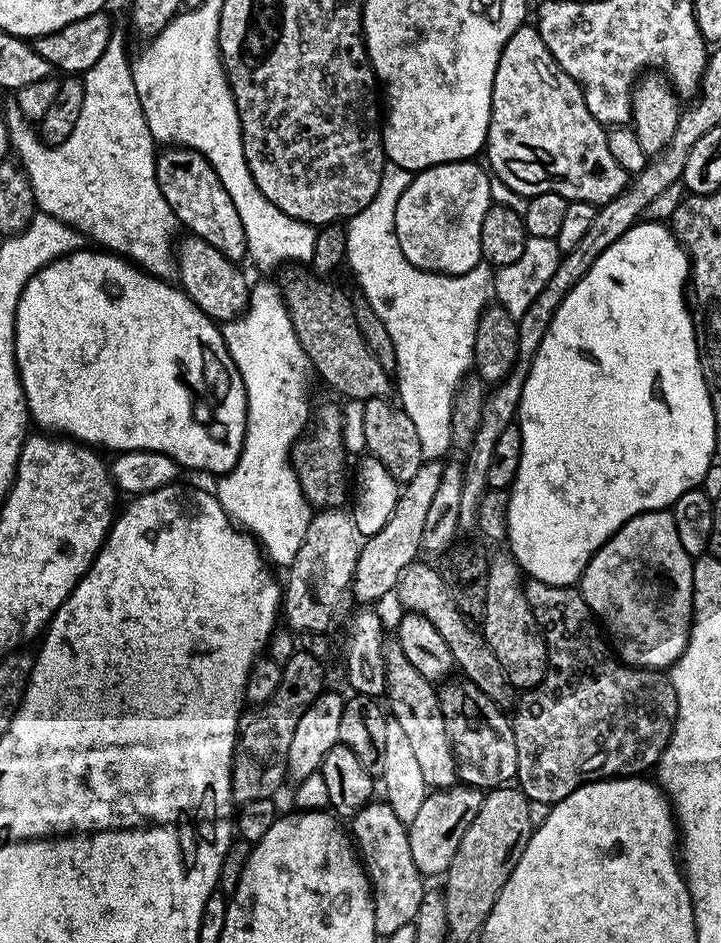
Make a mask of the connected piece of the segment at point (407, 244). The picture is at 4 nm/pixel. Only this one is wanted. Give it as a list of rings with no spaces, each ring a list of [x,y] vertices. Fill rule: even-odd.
[[[456,160],[452,164],[436,164],[413,175],[410,186],[406,186],[406,194],[398,198],[396,233],[402,254],[406,254],[414,266],[427,272],[441,272],[444,276],[457,276],[466,274],[466,270],[481,263],[482,218],[494,203],[490,194],[489,173],[481,168],[472,160]]]

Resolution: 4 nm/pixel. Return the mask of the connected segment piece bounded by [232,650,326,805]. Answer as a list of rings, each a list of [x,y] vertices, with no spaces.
[[[297,650],[282,666],[282,682],[278,682],[278,690],[266,701],[259,705],[258,710],[241,715],[239,731],[242,733],[236,737],[236,753],[232,759],[232,798],[237,805],[246,802],[258,802],[258,798],[273,798],[277,795],[283,784],[286,784],[288,775],[288,751],[290,750],[290,738],[294,738],[294,726],[298,726],[298,718],[306,714],[306,706],[314,702],[321,692],[325,691],[324,668],[320,660],[312,652]]]

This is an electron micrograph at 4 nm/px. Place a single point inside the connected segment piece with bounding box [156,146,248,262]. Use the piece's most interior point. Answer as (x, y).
(196, 195)

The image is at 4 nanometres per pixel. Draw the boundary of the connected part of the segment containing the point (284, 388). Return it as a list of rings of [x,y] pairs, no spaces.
[[[270,282],[255,283],[249,289],[248,306],[243,315],[225,321],[220,329],[227,349],[242,374],[247,394],[247,429],[244,431],[243,450],[238,462],[231,471],[217,479],[216,497],[233,523],[259,542],[265,557],[273,565],[288,568],[303,544],[314,515],[314,509],[304,497],[301,484],[292,478],[290,467],[292,445],[304,434],[312,417],[312,406],[308,404],[308,372],[310,376],[312,367],[308,355],[298,342],[283,295],[279,287]]]

